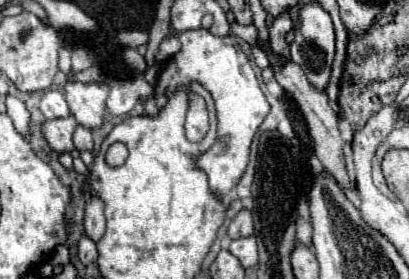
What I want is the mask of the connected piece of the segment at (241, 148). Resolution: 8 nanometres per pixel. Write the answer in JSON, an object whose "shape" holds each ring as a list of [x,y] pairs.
{"shape":[[[196,29],[196,31],[180,33],[178,39],[182,43],[182,51],[162,65],[158,83],[154,87],[154,95],[158,107],[162,109],[168,97],[180,87],[188,89],[190,81],[198,81],[202,83],[204,89],[210,91],[210,95],[216,101],[216,113],[218,113],[218,141],[210,151],[198,157],[198,167],[206,171],[210,189],[218,197],[226,197],[228,191],[232,191],[232,187],[240,181],[248,165],[252,137],[260,127],[260,123],[266,119],[270,105],[258,85],[258,79],[250,67],[246,53],[232,35],[216,37],[206,29]]]}

